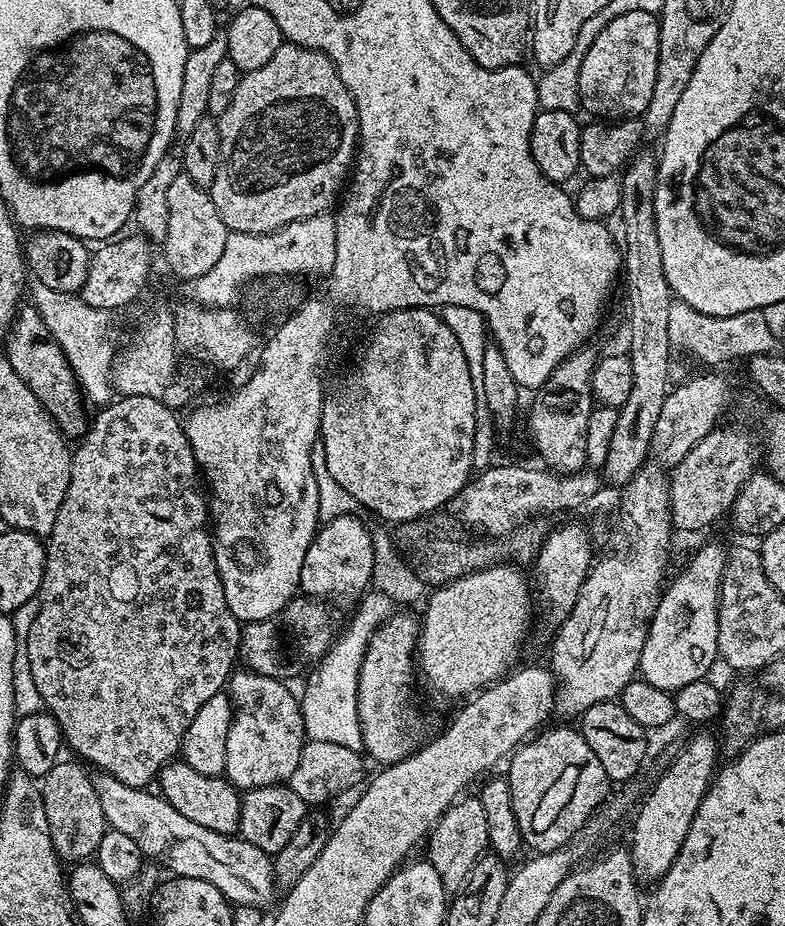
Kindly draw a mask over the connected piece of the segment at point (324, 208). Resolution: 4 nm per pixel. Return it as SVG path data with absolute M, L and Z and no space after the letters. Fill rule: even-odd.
M287 42L281 44L280 49L274 54L274 58L270 58L270 62L266 62L266 66L262 66L262 70L245 72L241 75L238 90L234 90L234 98L230 102L230 106L226 106L226 110L218 118L218 123L220 126L220 161L218 162L218 174L214 174L214 182L210 191L214 206L218 206L218 218L222 218L222 222L226 222L229 232L245 232L259 236L264 232L277 232L278 229L288 227L288 224L295 220L305 220L307 216L319 216L327 213L337 203L354 164L360 127L358 126L356 100L350 94L350 90L346 90L334 62L326 53L303 48L297 44Z

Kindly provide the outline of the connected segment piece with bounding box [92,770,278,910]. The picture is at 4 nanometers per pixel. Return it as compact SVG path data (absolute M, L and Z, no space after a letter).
M99 770L92 772L92 781L98 790L105 825L113 832L134 838L141 854L149 861L165 864L173 877L185 876L210 882L232 906L245 904L267 909L272 895L278 892L276 877L272 874L273 857L269 853L258 850L258 846L240 839L239 835L218 834L206 830L206 826L198 826L198 822L190 822L190 818L178 814L178 810L174 810L163 796L148 788L118 782L118 778Z

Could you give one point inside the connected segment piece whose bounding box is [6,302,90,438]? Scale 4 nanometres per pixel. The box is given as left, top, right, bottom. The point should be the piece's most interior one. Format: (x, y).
(37, 359)

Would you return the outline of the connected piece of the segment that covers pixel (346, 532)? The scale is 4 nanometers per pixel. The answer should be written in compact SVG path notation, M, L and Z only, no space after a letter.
M356 514L339 516L327 521L317 531L302 562L299 591L303 595L313 598L333 596L336 600L348 600L351 596L359 597L371 585L374 566L372 533L369 525L364 525L360 518Z

